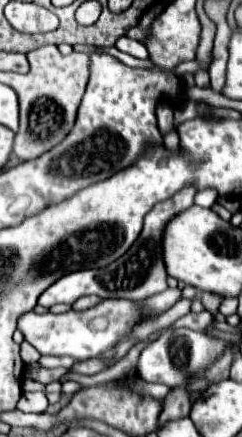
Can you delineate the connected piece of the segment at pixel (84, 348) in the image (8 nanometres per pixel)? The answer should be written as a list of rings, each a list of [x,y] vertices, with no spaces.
[[[167,289],[159,295],[147,297],[143,301],[127,301],[127,299],[103,299],[95,307],[87,311],[67,311],[61,315],[43,313],[37,315],[35,311],[23,313],[19,317],[17,329],[25,335],[25,339],[41,353],[41,355],[55,355],[55,357],[73,357],[75,361],[85,361],[103,355],[105,351],[113,349],[119,341],[123,341],[133,327],[147,319],[147,315],[159,315],[175,305],[181,297],[179,289]]]

